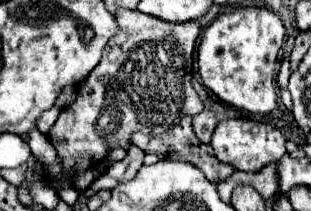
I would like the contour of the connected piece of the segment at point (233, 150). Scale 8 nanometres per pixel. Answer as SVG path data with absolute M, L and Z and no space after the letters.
M232 118L222 120L210 140L210 146L216 154L216 158L224 164L230 164L236 170L244 172L258 172L264 166L278 162L286 154L286 138L280 134L280 130L266 122L254 122L250 118Z

